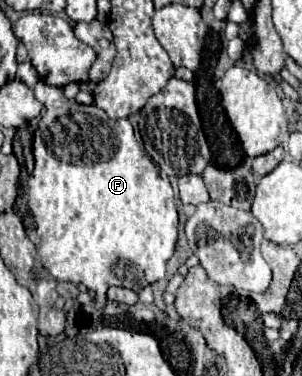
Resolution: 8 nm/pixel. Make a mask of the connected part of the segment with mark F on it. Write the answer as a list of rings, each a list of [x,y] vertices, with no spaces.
[[[38,81],[34,87],[34,93],[38,93],[38,101],[44,103],[46,113],[38,123],[38,129],[34,133],[34,159],[36,159],[36,167],[27,181],[27,203],[36,223],[36,233],[40,235],[40,261],[42,265],[50,271],[52,277],[56,277],[58,281],[70,281],[70,283],[82,283],[88,287],[88,291],[94,300],[97,309],[102,309],[107,301],[106,291],[112,285],[118,287],[126,287],[132,291],[140,291],[146,285],[152,285],[160,279],[166,277],[166,263],[168,259],[174,255],[176,249],[176,241],[178,241],[178,209],[174,205],[174,193],[168,181],[164,181],[156,169],[156,165],[152,163],[152,159],[148,157],[148,153],[138,145],[136,137],[134,137],[134,129],[130,125],[128,119],[110,119],[102,109],[98,109],[96,105],[80,105],[72,99],[66,99],[60,87],[52,87],[46,85],[44,81]]]

